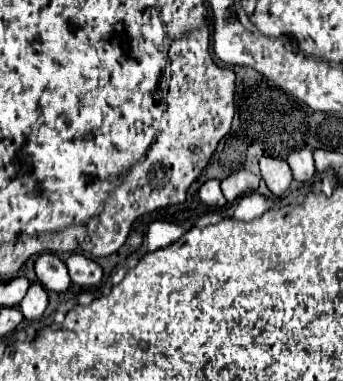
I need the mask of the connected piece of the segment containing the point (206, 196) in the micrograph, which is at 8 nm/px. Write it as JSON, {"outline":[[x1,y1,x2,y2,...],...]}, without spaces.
{"outline":[[206,180,202,186,200,186,200,200,208,206,224,206,226,204,226,198,220,190,220,180]]}

